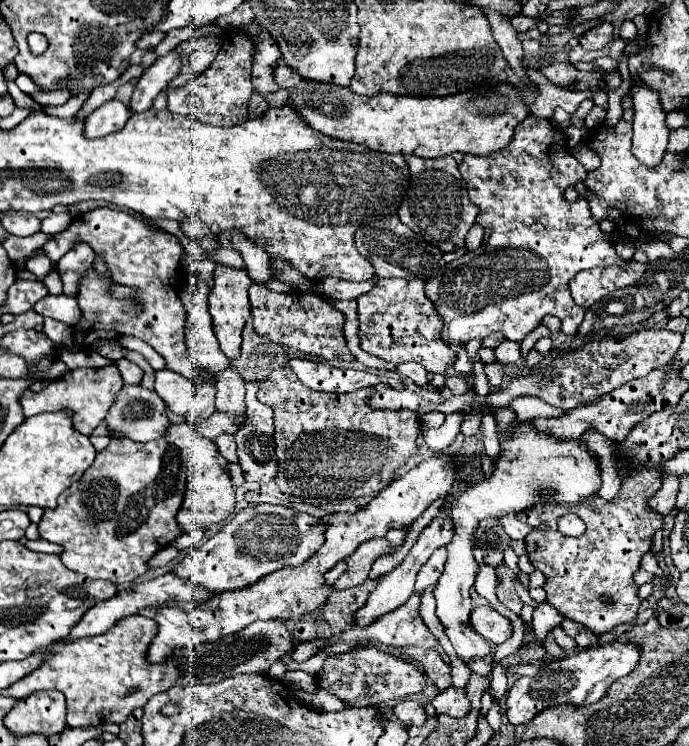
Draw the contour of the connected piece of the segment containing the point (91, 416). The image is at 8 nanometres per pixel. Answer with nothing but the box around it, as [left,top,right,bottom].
[19,366,123,434]

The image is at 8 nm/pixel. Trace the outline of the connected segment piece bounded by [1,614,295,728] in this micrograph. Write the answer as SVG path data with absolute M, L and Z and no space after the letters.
M129 616L121 620L113 630L105 632L103 636L93 636L85 640L75 640L67 644L53 644L53 654L41 664L35 672L21 678L21 682L15 682L9 686L9 690L1 690L5 696L13 698L29 698L35 692L45 690L61 690L67 700L67 726L99 726L99 724L123 724L127 716L135 708L143 708L151 696L165 692L173 686L185 686L185 684L217 684L229 676L235 674L265 674L271 664L281 660L285 654L291 654L295 650L291 632L287 630L283 620L257 620L249 624L245 630L225 636L217 642L205 642L197 648L175 648L163 662L151 664L147 660L149 646L153 638L157 636L157 622L145 616Z

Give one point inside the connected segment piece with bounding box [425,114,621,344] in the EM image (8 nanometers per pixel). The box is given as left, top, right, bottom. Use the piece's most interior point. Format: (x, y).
(535, 241)

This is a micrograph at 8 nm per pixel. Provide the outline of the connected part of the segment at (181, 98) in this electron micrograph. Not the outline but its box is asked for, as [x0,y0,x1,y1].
[167,30,253,128]

